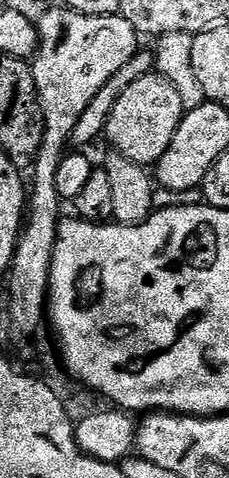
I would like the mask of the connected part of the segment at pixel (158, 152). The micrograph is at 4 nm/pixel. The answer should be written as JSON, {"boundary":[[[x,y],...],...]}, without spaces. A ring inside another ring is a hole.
{"boundary":[[[143,76],[123,92],[118,102],[114,102],[114,110],[110,110],[108,119],[106,140],[112,143],[111,147],[115,151],[130,161],[143,166],[154,166],[162,154],[166,154],[185,111],[182,98],[178,98],[178,90],[174,90],[174,86],[170,86],[170,82],[166,82],[163,76]]]}

